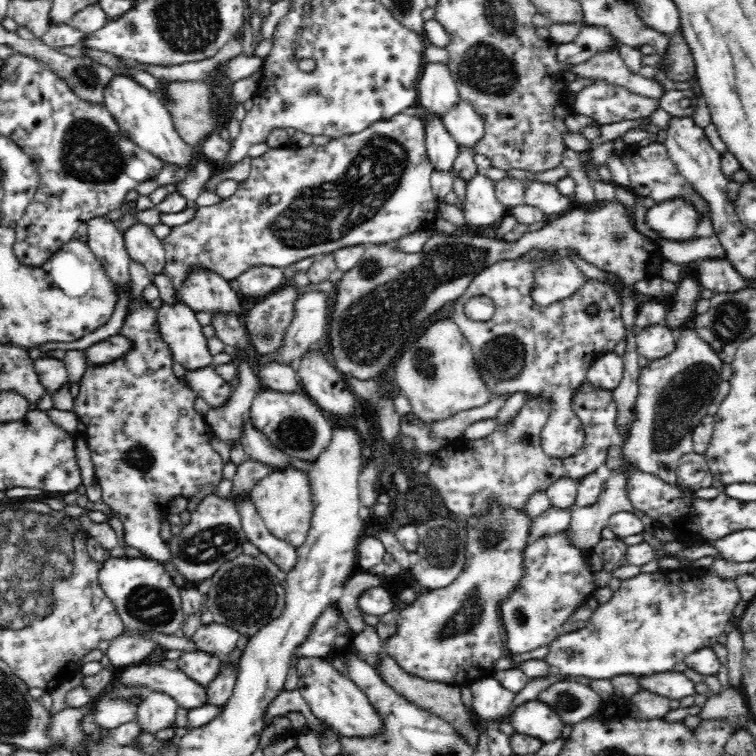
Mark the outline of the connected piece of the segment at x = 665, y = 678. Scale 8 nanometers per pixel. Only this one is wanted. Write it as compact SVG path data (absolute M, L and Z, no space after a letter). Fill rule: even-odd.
M660 672L639 677L638 683L640 683L640 690L652 691L666 696L670 700L680 700L696 694L694 689L695 683L692 683L690 679L680 672Z

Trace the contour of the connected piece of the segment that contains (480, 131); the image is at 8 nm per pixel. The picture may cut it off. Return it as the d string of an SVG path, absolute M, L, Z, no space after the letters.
M463 100L442 119L443 125L458 147L472 148L473 151L485 132L482 117L473 106Z

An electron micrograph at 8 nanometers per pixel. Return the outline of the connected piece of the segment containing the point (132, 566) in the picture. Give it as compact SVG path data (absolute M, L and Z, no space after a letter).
M148 556L109 557L100 564L99 583L113 602L126 630L176 634L181 632L187 615L182 610L180 588L164 569L162 563Z

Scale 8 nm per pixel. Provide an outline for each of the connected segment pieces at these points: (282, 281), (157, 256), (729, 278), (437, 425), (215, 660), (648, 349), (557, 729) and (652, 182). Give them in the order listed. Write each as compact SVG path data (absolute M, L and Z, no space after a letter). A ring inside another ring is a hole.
M266 265L252 266L240 274L236 280L239 283L239 293L242 296L259 299L284 287L288 281L281 268Z
M135 222L123 234L131 260L136 260L150 274L162 274L166 266L163 240L158 239L150 226Z
M709 258L698 261L693 269L703 288L715 293L740 290L747 286L746 280L727 258Z
M507 396L495 398L482 407L461 410L461 412L451 415L443 421L431 422L429 424L431 438L444 438L447 441L452 441L464 437L464 432L468 426L480 422L480 420L495 419L508 398Z
M195 650L182 654L174 666L192 681L207 687L221 674L222 662L221 657Z
M666 324L644 327L635 338L638 354L650 361L670 354L676 348L677 334Z
M538 699L513 707L509 718L516 733L538 738L546 743L556 740L565 725L551 705Z
M650 143L647 146L627 145L620 152L622 162L626 165L632 181L632 192L638 199L652 198L656 203L684 199L692 203L701 218L710 219L710 209L707 201L694 190L694 187L677 171L671 158L668 156L664 143Z

